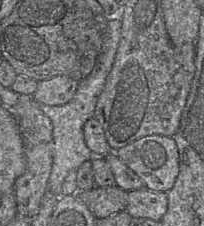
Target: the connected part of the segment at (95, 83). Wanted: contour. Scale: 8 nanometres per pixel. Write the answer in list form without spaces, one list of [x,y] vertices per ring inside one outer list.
[[[119,16],[106,18],[103,23],[103,42],[96,64],[89,75],[79,82],[73,98],[64,105],[50,106],[38,103],[40,110],[49,117],[53,125],[54,154],[52,170],[48,180],[48,191],[60,197],[63,182],[72,170],[78,170],[82,163],[92,160],[94,153],[87,147],[84,138],[84,125],[94,117],[94,111],[107,77],[112,69],[121,39],[121,19]]]

